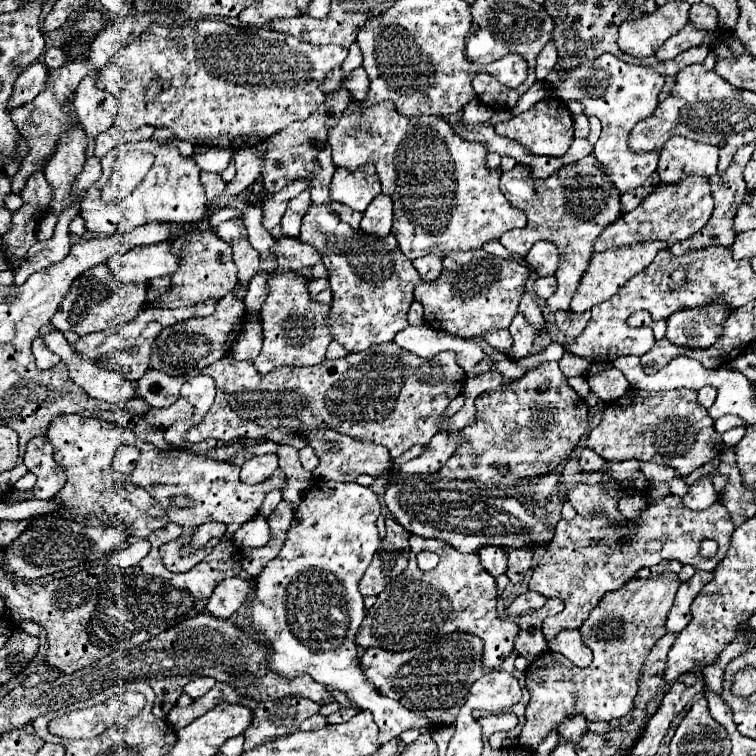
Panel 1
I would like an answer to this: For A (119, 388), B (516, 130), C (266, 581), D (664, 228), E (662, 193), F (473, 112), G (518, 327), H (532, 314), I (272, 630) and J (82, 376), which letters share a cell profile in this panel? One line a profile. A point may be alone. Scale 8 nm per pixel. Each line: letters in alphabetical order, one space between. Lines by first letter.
A J
B
C I
D E
F
G
H

